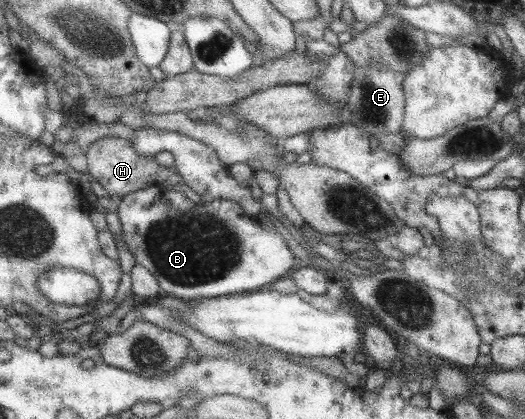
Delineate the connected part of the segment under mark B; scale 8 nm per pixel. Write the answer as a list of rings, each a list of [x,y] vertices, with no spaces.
[[[154,184],[125,194],[116,203],[115,213],[122,227],[122,240],[134,257],[135,264],[148,269],[166,294],[182,300],[258,290],[298,263],[277,230],[273,232],[269,228],[262,228],[255,218],[249,217],[232,200],[202,201],[198,198],[197,202],[192,202],[180,191]]]

